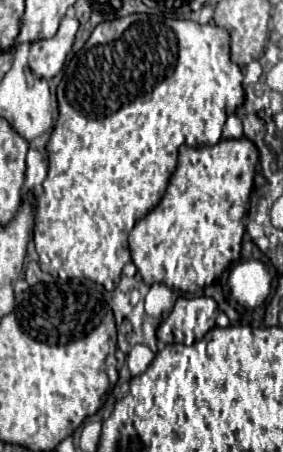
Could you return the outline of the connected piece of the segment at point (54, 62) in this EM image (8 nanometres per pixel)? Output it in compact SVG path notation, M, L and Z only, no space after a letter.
M66 16L62 20L56 36L36 40L32 44L28 64L30 64L30 70L38 78L54 78L62 70L66 56L72 50L78 28L80 28L80 22L74 16Z

